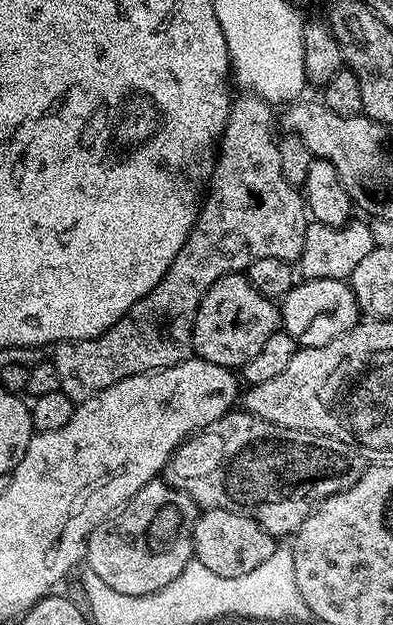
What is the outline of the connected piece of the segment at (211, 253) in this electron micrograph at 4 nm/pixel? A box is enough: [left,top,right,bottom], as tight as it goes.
[50,93,310,405]

